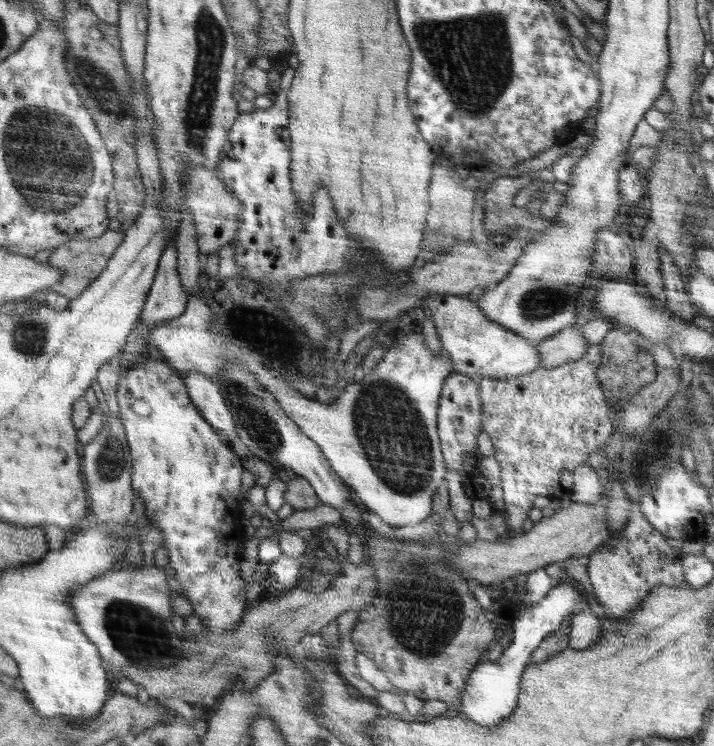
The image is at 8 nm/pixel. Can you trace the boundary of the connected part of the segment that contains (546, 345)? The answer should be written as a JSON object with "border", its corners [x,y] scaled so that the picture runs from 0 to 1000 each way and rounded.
{"border":[[[805,438],[779,446],[766,456],[751,458],[751,465],[759,476],[756,495],[773,495],[811,481],[826,461],[818,453],[815,444]]]}

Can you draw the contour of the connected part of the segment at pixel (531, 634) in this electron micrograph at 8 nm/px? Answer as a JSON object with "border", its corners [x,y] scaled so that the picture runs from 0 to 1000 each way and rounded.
{"border":[[[776,782],[768,796],[759,804],[748,808],[713,835],[713,847],[717,861],[706,870],[700,882],[674,887],[655,908],[655,920],[646,929],[643,957],[655,961],[672,973],[700,971],[714,961],[725,946],[727,917],[735,895],[742,890],[741,882],[756,866],[762,857],[803,824],[825,814],[821,802],[798,783]]]}

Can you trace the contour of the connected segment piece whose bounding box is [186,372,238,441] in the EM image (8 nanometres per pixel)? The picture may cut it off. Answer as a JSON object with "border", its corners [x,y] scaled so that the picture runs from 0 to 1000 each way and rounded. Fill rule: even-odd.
{"border":[[[266,499],[261,507],[263,523],[272,543],[282,550],[286,560],[301,571],[318,590],[333,586],[322,550],[314,539],[314,529],[301,512],[277,499]]]}

